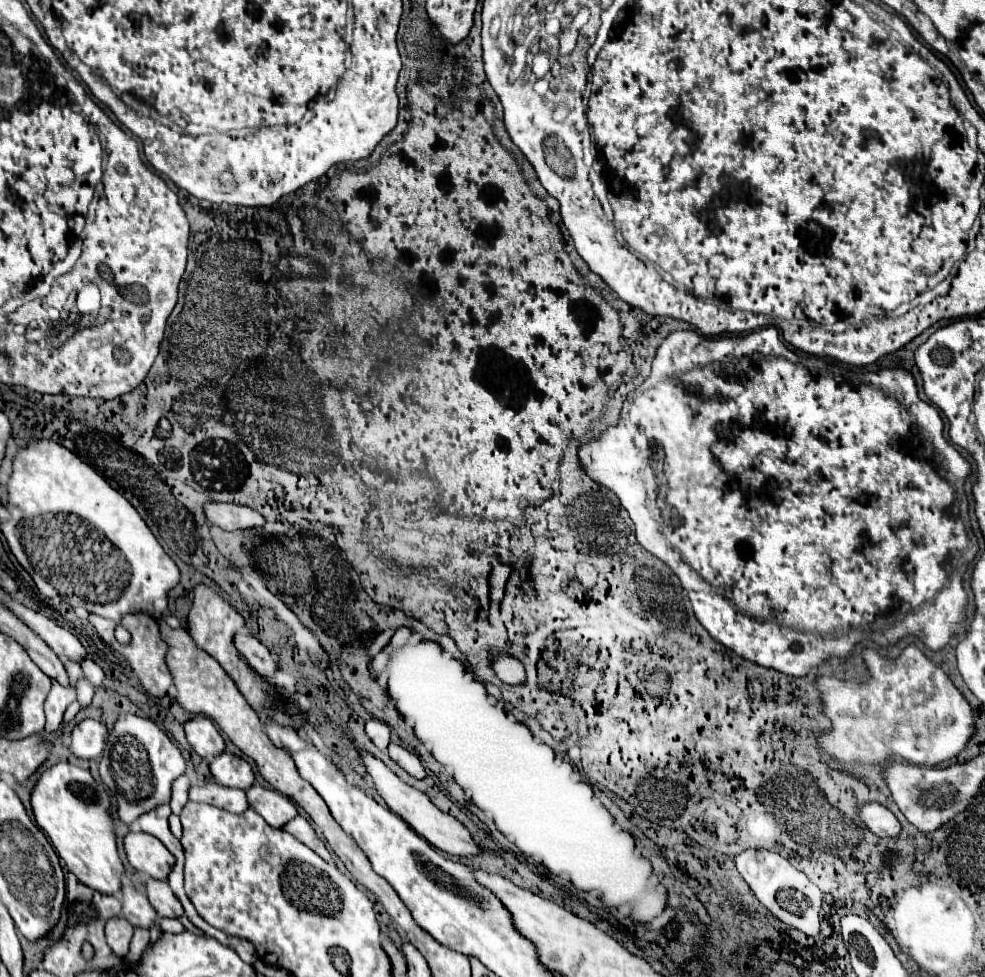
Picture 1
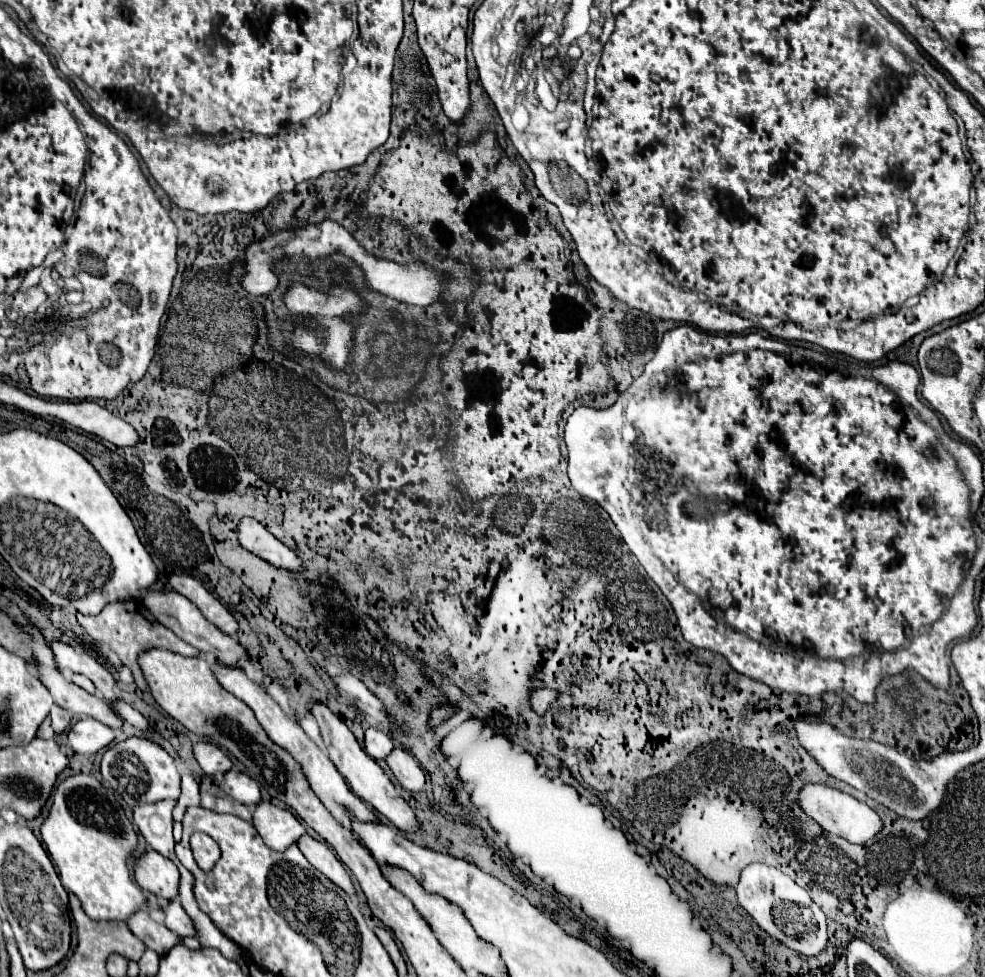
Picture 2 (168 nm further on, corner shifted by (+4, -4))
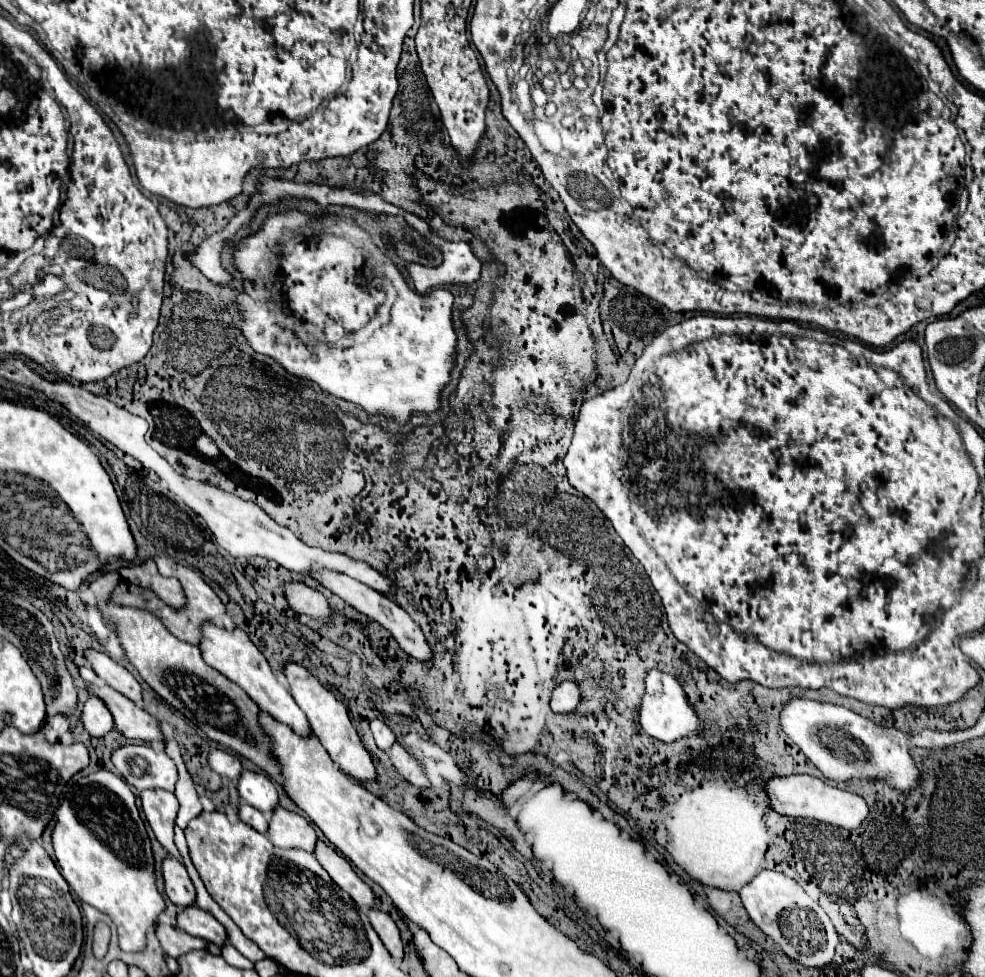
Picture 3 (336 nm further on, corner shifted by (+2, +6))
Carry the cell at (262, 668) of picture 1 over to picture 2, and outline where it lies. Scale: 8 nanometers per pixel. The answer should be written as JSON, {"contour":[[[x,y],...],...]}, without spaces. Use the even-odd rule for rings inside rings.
{"contour":[[[148,591],[142,599],[142,605],[156,617],[158,623],[162,623],[164,627],[168,627],[170,631],[174,631],[182,641],[190,643],[192,647],[196,647],[202,655],[214,655],[218,663],[226,663],[226,667],[242,667],[240,661],[248,661],[250,655],[248,651],[242,647],[242,643],[234,637],[230,637],[228,633],[220,631],[218,627],[214,627],[208,619],[204,619],[204,615],[200,613],[200,609],[186,599],[184,595],[176,593],[176,591]]]}

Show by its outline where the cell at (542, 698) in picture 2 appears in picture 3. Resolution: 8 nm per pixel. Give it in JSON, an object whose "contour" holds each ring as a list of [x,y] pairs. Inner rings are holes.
{"contour":[[[564,681],[554,689],[550,707],[554,713],[572,713],[582,703],[582,691],[574,681]]]}

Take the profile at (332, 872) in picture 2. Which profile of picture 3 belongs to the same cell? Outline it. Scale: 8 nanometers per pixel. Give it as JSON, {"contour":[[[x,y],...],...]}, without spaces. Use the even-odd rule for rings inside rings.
{"contour":[[[318,841],[316,849],[314,849],[314,855],[316,855],[318,863],[328,871],[332,881],[344,893],[348,893],[358,907],[374,907],[376,905],[374,891],[356,875],[352,865],[340,853],[336,853],[332,847]]]}

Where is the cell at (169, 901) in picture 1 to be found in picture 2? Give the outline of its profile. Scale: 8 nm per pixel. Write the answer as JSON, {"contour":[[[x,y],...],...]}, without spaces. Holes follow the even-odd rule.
{"contour":[[[174,899],[174,901],[168,901],[164,907],[164,925],[174,931],[176,935],[180,937],[188,937],[188,935],[194,935],[194,927],[192,927],[192,919],[186,915],[186,911],[182,909],[182,905]]]}

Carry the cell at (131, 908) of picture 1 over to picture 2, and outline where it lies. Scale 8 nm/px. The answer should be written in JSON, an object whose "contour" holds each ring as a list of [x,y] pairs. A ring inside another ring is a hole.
{"contour":[[[144,909],[136,911],[128,921],[128,929],[142,939],[142,943],[146,943],[148,949],[156,951],[158,955],[168,953],[174,945],[180,943],[180,937],[174,935],[170,929],[166,929],[164,925],[156,923]]]}

